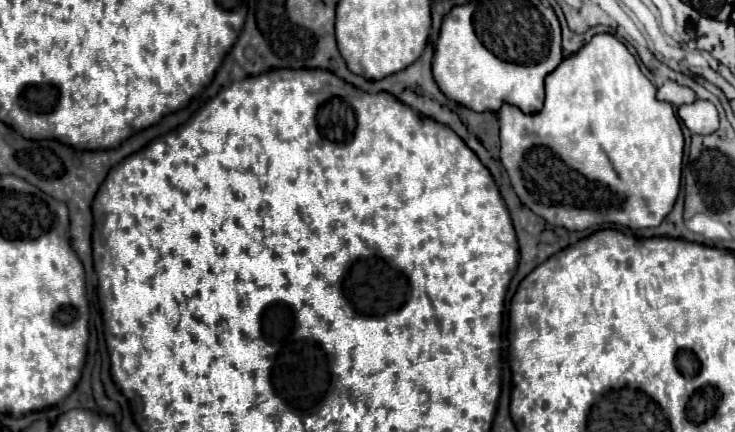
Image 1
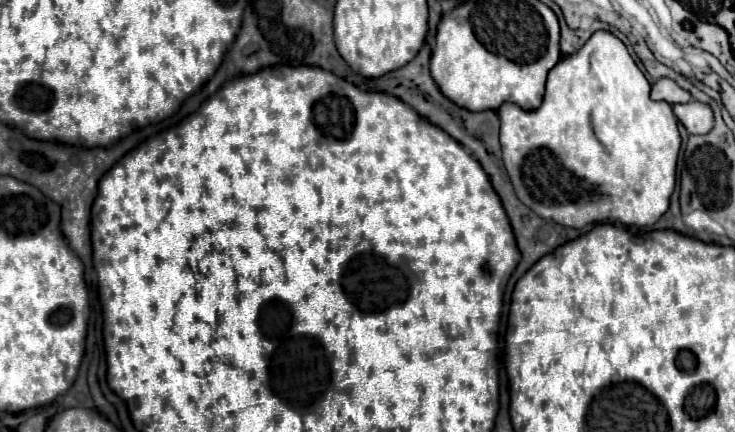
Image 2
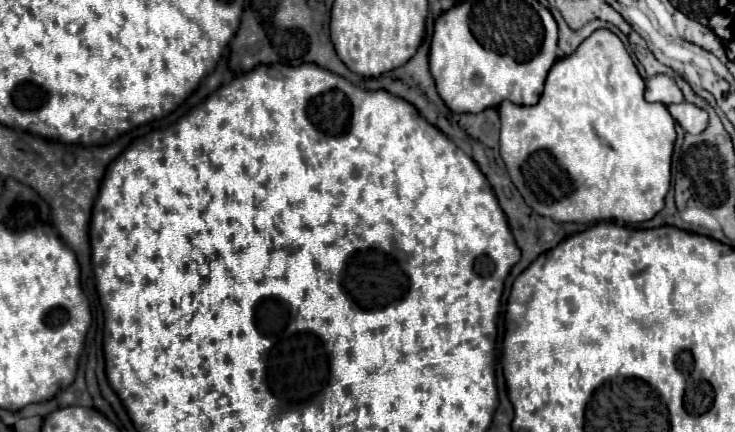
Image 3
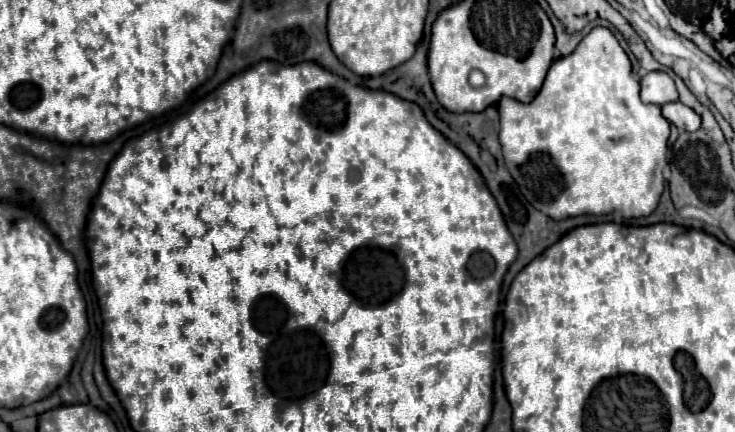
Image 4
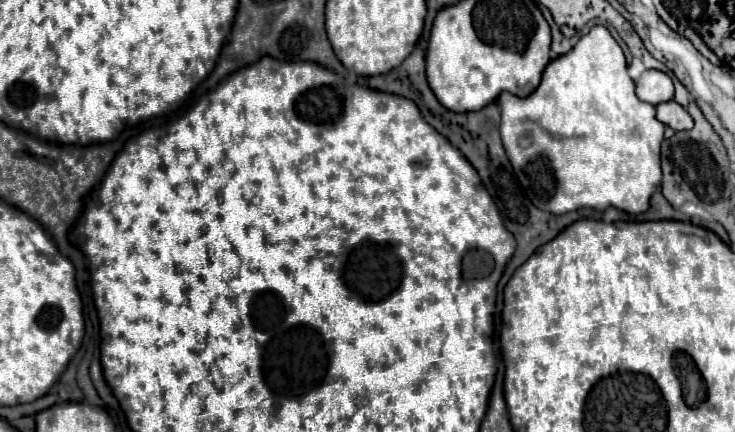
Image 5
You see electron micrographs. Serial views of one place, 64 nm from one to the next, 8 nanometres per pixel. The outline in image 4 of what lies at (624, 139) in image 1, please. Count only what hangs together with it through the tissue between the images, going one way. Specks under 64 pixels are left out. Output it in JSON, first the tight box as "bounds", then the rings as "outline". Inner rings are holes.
{"bounds":[498,26,670,220],"outline":[[[596,26],[588,36],[582,38],[582,42],[578,44],[578,48],[570,54],[570,56],[562,56],[558,60],[554,60],[554,64],[548,70],[548,76],[544,80],[542,90],[538,92],[538,96],[530,102],[530,104],[522,104],[518,100],[512,98],[502,98],[498,102],[498,112],[500,112],[500,144],[502,144],[502,154],[504,154],[504,162],[514,178],[514,182],[518,184],[522,196],[542,214],[554,218],[554,220],[566,220],[572,216],[582,216],[582,214],[610,214],[610,212],[620,212],[624,218],[644,218],[650,216],[658,202],[660,202],[660,194],[664,192],[664,168],[668,164],[668,138],[670,138],[670,122],[662,116],[660,106],[656,104],[644,104],[640,100],[640,82],[636,78],[632,78],[632,64],[628,54],[622,50],[622,46],[618,44],[616,36],[602,26]]]}

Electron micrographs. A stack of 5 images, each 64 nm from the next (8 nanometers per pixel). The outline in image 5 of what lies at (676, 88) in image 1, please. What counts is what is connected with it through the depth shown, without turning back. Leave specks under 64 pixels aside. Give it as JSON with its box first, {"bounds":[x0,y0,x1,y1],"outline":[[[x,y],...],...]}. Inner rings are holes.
{"bounds":[636,70,674,104],"outline":[[[646,70],[636,80],[636,94],[642,102],[660,104],[674,98],[674,84],[666,72],[660,70]]]}

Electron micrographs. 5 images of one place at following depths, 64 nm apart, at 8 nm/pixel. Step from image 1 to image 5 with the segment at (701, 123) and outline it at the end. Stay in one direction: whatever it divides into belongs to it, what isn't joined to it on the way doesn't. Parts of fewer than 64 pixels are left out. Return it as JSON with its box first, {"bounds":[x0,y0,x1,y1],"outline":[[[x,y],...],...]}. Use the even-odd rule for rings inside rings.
{"bounds":[656,100,694,132],"outline":[[[674,100],[670,102],[664,102],[664,104],[658,104],[656,106],[656,118],[660,122],[664,122],[666,126],[674,128],[676,132],[678,130],[690,130],[694,126],[694,120],[692,116],[686,112],[686,108],[682,108],[680,104],[676,104]]]}

